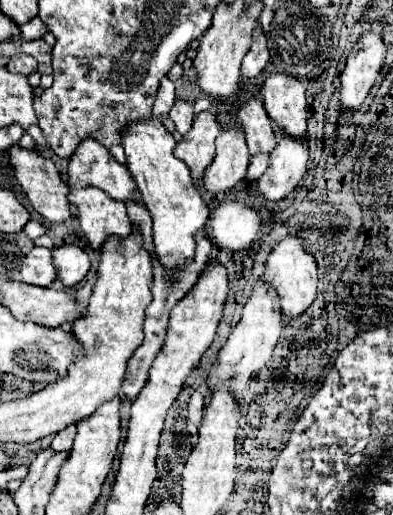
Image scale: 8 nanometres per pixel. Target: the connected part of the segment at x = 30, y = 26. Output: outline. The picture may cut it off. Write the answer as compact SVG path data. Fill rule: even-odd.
M33 18L33 20L27 22L25 26L21 26L21 36L23 36L23 40L37 40L37 38L41 38L45 32L47 32L47 28L45 28L45 24L41 22L41 18Z

